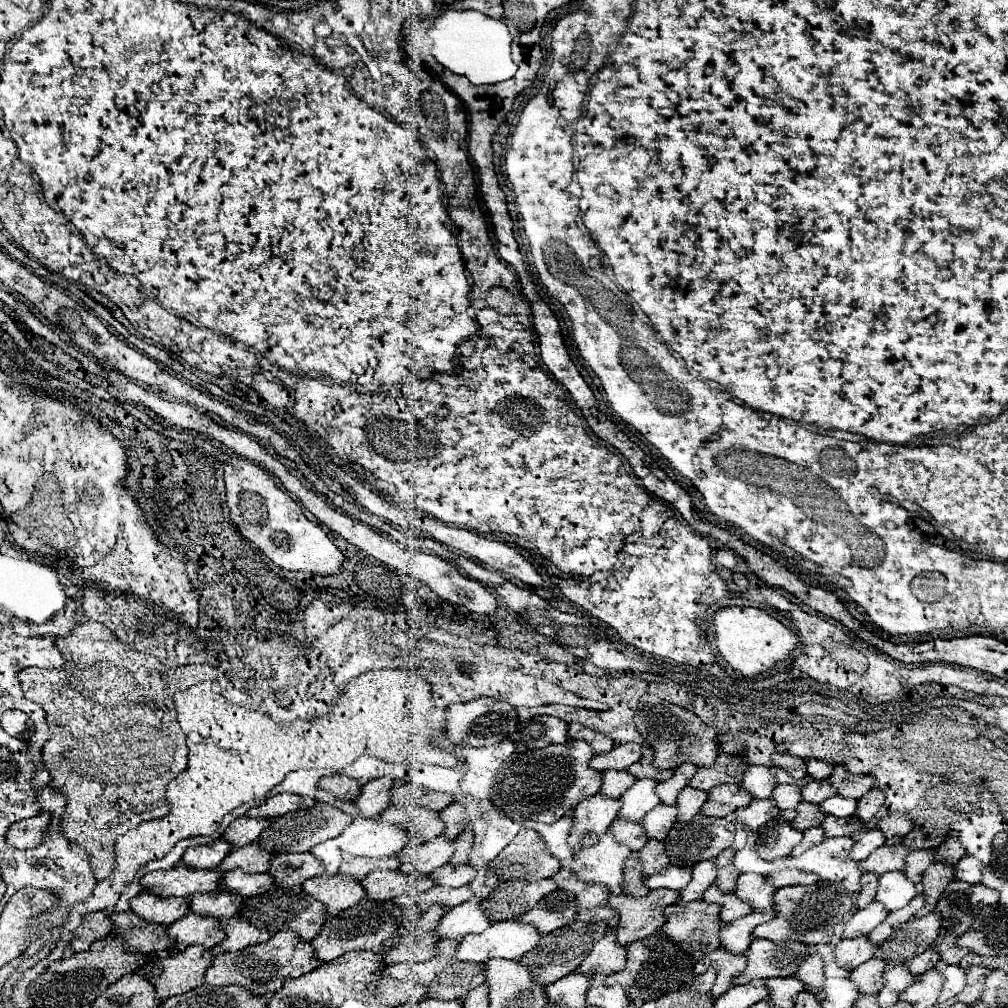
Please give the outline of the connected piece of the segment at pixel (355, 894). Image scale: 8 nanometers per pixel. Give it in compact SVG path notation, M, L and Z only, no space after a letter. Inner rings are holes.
M348 875L312 877L304 883L304 891L314 899L322 901L328 909L328 915L336 915L356 905L366 895L360 881Z

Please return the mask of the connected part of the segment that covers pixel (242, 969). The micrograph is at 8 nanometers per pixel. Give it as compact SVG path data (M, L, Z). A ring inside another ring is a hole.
M278 931L266 943L252 945L236 953L218 953L212 961L212 967L206 973L206 983L218 985L218 987L242 985L242 987L248 987L256 995L276 993L284 985L286 979L296 979L300 975L306 975L324 963L316 957L312 949L314 947L308 941L300 939L296 931Z

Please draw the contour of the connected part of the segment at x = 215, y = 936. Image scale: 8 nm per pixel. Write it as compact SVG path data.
M188 913L184 919L172 923L168 933L180 943L180 947L188 945L204 945L208 949L216 947L224 939L224 929L220 927L220 919L208 915L192 915Z

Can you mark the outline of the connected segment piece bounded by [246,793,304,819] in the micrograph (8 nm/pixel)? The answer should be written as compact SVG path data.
M278 793L270 799L266 799L262 805L258 807L252 807L246 815L248 817L280 817L284 813L290 813L290 811L296 811L300 805L304 803L304 797L300 795L294 795L294 793Z

